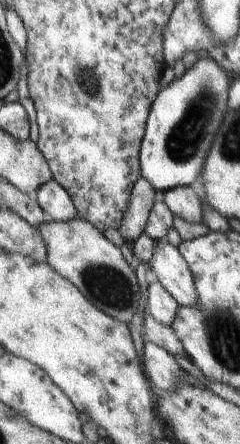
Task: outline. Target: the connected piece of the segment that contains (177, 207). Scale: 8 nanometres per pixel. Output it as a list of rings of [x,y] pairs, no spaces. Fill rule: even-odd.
[[[191,186],[175,187],[159,194],[173,215],[182,217],[188,223],[202,222],[202,204]]]

